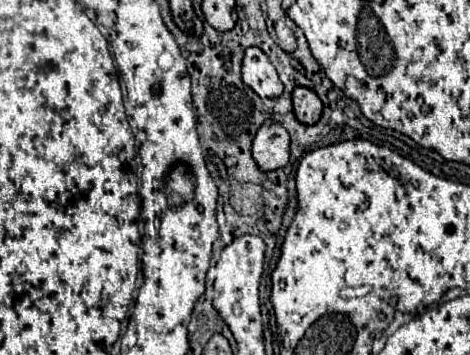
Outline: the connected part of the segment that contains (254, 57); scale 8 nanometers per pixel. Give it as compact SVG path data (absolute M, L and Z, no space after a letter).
M249 47L245 51L241 71L243 71L243 83L249 85L259 97L277 99L283 93L283 83L277 75L275 67L271 65L271 61L267 59L267 55L261 49Z

